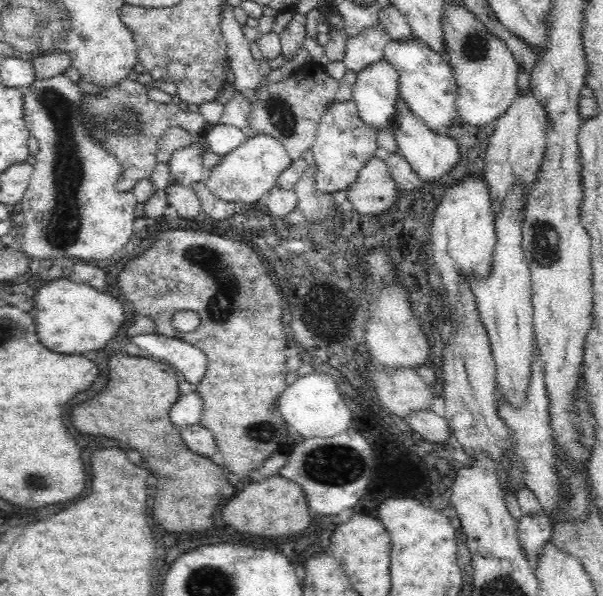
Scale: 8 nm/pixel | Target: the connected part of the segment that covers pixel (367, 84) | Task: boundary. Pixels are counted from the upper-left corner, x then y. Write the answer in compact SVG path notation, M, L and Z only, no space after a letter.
M383 58L357 72L352 100L364 125L393 132L398 104L398 72Z

